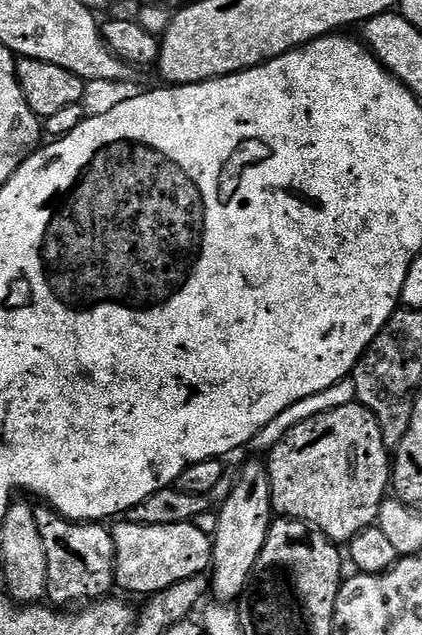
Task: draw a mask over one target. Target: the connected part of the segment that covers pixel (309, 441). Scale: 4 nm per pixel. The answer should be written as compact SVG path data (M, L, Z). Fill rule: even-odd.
M348 401L343 407L325 411L319 415L313 415L312 418L305 419L302 423L297 423L283 434L282 442L277 443L269 452L269 455L270 463L268 462L268 470L270 473L270 492L272 493L275 512L277 512L279 516L287 519L301 519L303 523L310 524L315 531L320 531L323 535L327 535L330 540L338 545L345 544L354 537L356 533L360 533L377 520L378 510L382 507L384 500L387 498L388 488L392 483L392 455L387 448L386 442L382 439L380 425L374 419L374 414L357 401Z

